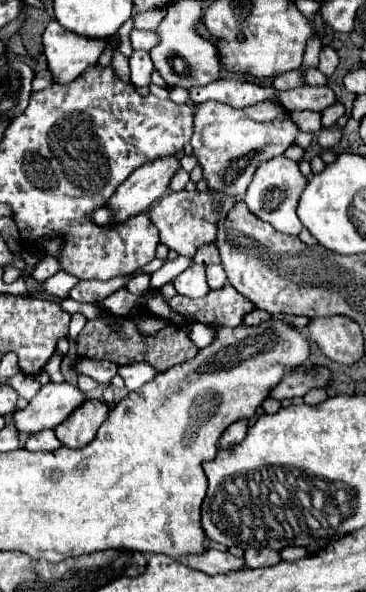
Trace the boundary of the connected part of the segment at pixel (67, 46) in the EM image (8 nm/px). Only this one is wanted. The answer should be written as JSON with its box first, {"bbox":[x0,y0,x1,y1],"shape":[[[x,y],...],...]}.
{"bbox":[43,20,121,84],"shape":[[[51,20],[43,32],[43,48],[47,66],[57,84],[73,82],[89,66],[97,64],[107,48],[119,48],[121,40],[115,38],[85,38],[65,30],[57,20]]]}

